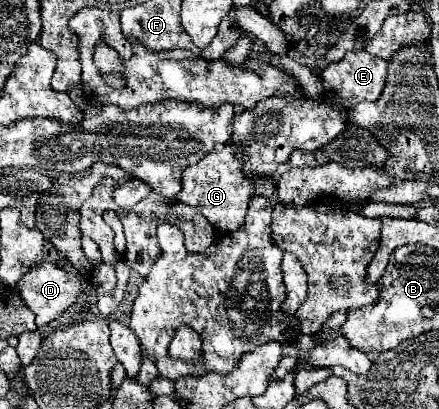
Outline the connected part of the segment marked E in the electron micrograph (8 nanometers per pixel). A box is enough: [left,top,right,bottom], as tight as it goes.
[320,52,386,108]

